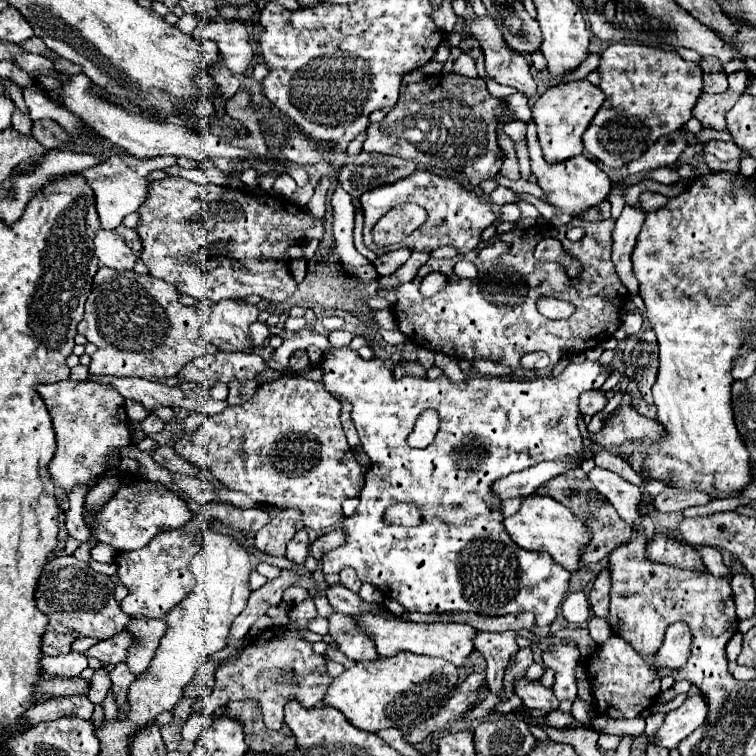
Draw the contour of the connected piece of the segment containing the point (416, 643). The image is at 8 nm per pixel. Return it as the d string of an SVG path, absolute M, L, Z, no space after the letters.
M356 614L354 616L356 626L366 632L374 644L380 656L396 656L398 652L414 652L414 654L428 654L428 656L440 656L454 666L462 666L468 656L474 652L474 634L476 630L468 624L456 624L456 622L408 622L392 614Z

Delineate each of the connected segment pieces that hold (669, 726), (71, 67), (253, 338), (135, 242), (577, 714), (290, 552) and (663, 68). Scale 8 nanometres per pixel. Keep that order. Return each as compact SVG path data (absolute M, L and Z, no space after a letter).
M694 694L686 698L686 702L678 710L666 714L664 724L654 734L654 744L664 746L668 750L676 748L680 740L684 740L688 734L692 734L696 728L704 724L704 718L706 718L704 696Z
M56 58L56 60L54 60L54 66L56 66L56 70L62 72L62 74L80 74L80 72L82 72L82 68L80 68L78 64L72 64L72 62L64 60L64 58Z
M254 322L250 326L250 346L252 348L260 348L268 340L268 336L270 336L270 330L262 322Z
M120 226L116 232L118 232L120 236L124 236L124 240L128 242L128 246L132 248L132 252L134 252L136 256L142 252L142 242L140 242L140 236L136 234L136 230L130 230L130 228L126 228L126 226Z
M576 698L574 704L572 704L572 716L574 716L574 720L576 720L582 728L592 728L592 724L590 724L590 720L592 720L590 706L584 704L580 698Z
M298 530L296 536L288 542L286 546L286 558L292 560L294 564L304 564L306 558L310 556L310 540L306 530Z
M610 44L600 58L598 72L606 98L584 132L584 146L608 168L622 168L638 160L658 138L680 130L690 120L702 92L698 62L686 62L676 52L640 44Z

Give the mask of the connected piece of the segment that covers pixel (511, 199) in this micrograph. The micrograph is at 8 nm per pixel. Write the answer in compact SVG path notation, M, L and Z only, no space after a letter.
M499 185L491 194L490 201L493 205L503 206L519 201L518 195L511 189Z

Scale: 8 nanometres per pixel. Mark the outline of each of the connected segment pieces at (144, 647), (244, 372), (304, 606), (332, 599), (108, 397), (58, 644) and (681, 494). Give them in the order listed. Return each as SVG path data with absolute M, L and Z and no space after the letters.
M132 618L132 622L128 622L128 632L134 636L134 642L128 648L126 666L132 674L140 674L148 668L166 628L168 626L164 620L152 618Z
M216 352L192 360L180 370L178 384L182 382L230 382L252 380L258 372L266 370L266 362L254 352Z
M312 598L294 604L288 610L290 624L284 628L270 628L254 638L236 660L222 662L216 670L216 686L212 694L198 700L192 710L198 714L212 714L214 710L226 706L230 700L256 700L262 710L264 724L270 730L280 730L284 724L284 706L288 700L298 700L304 708L314 708L322 702L324 690L330 686L332 678L326 672L324 656L316 656L312 644L300 638L300 630L308 630L308 622L316 618L316 606Z
M342 584L328 586L326 588L326 598L332 604L334 612L350 614L350 616L352 616L352 612L368 612L368 608L386 608L382 604L366 604L366 602L362 602L358 594L344 588Z
M62 380L54 384L38 384L36 392L44 400L54 432L56 454L50 462L50 474L58 488L70 492L76 484L90 484L108 470L108 458L120 458L114 448L130 444L130 420L124 410L124 398L114 388L92 384L90 380Z
M52 628L46 630L44 640L42 640L42 654L44 656L60 656L60 654L68 654L72 652L72 642L76 638L72 634L58 634Z
M669 487L652 498L652 506L658 512L676 512L676 510L684 510L688 506L706 505L710 501L710 496L705 492Z

